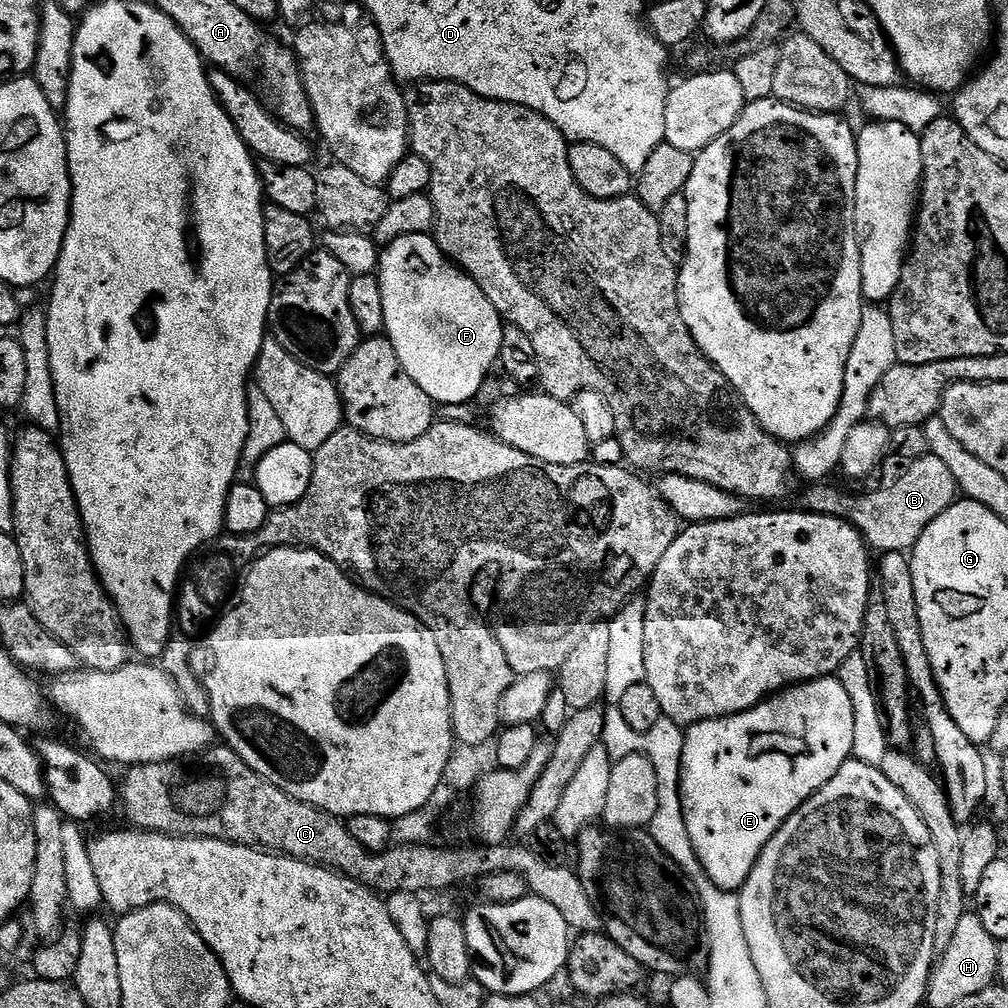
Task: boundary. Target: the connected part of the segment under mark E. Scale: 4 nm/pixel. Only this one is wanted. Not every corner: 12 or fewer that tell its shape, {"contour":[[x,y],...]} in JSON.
{"contour":[[835,675],[684,733],[704,875],[744,887],[852,756]]}

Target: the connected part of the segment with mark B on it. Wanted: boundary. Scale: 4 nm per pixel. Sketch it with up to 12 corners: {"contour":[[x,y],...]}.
{"contour":[[931,454],[851,496],[813,483],[803,507],[847,520],[877,553],[907,553],[956,503]]}

